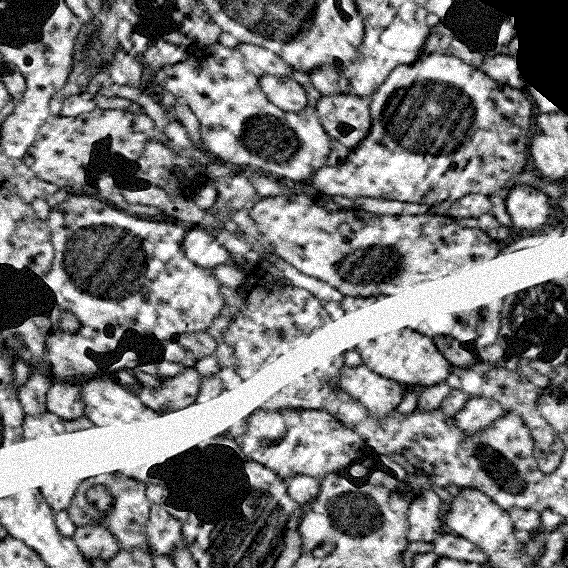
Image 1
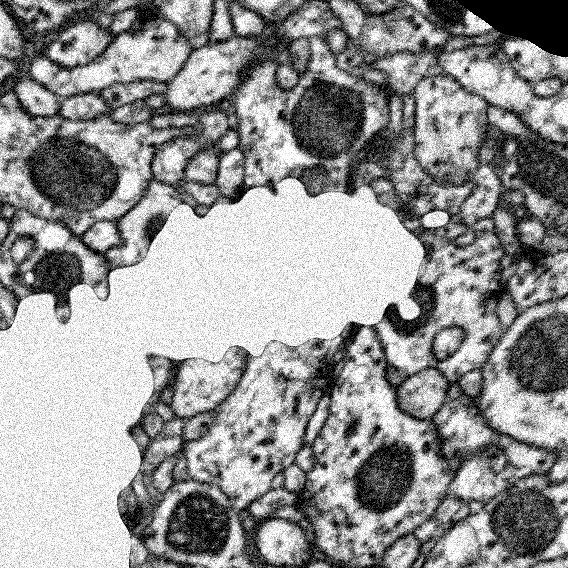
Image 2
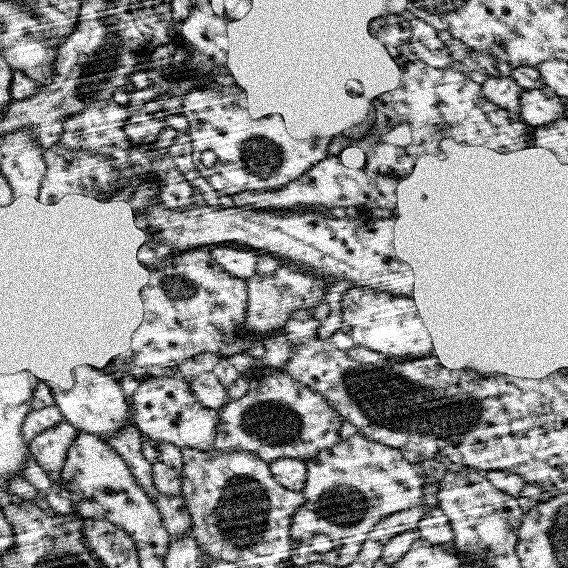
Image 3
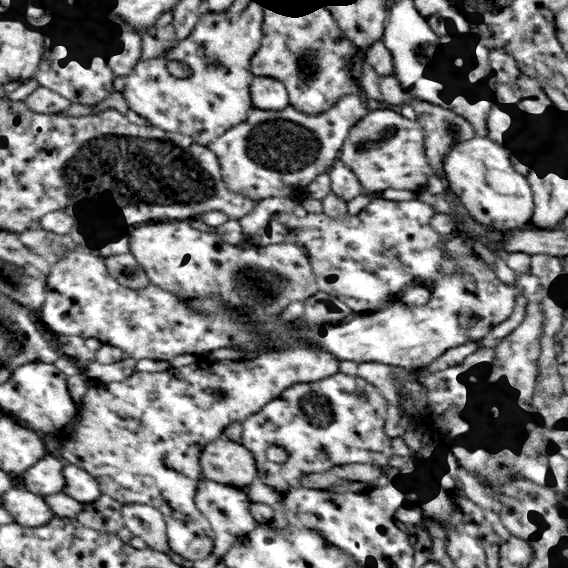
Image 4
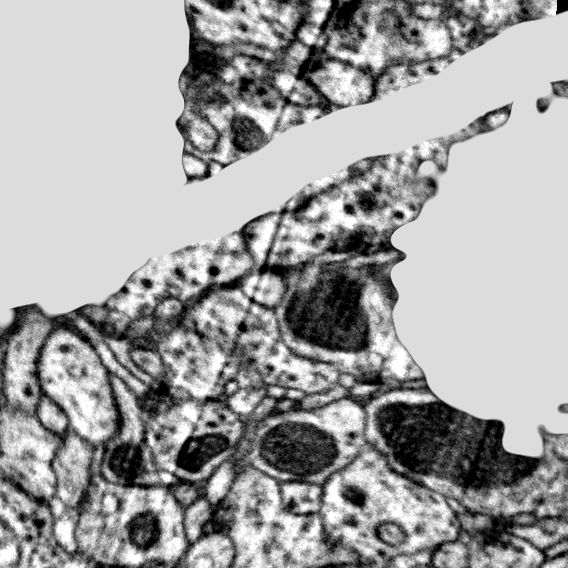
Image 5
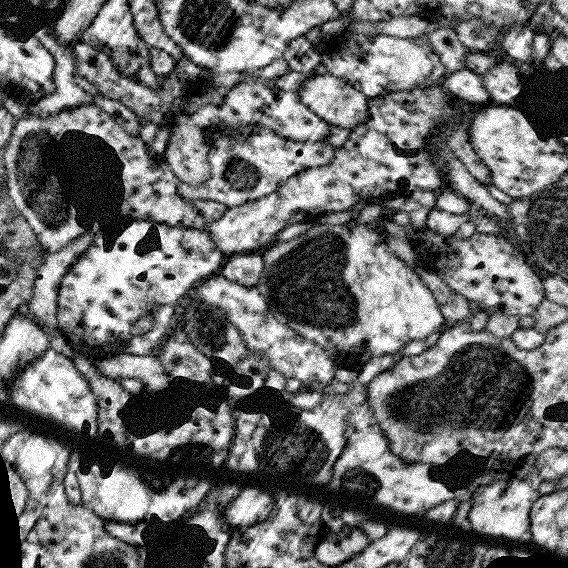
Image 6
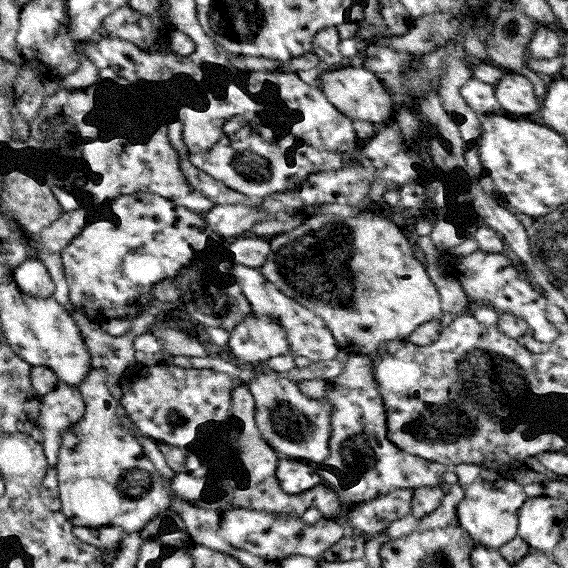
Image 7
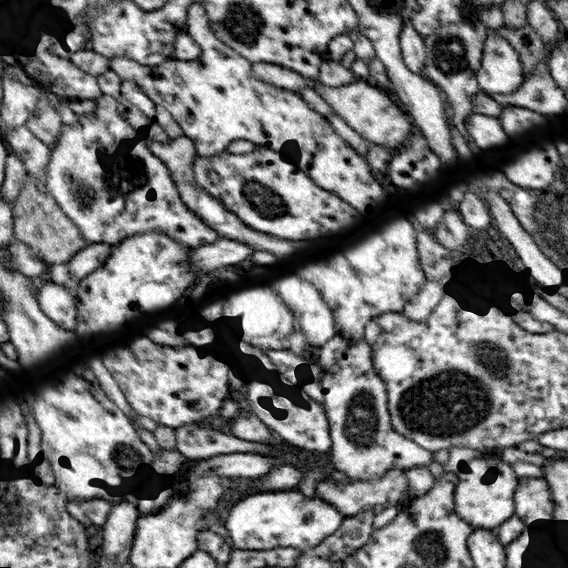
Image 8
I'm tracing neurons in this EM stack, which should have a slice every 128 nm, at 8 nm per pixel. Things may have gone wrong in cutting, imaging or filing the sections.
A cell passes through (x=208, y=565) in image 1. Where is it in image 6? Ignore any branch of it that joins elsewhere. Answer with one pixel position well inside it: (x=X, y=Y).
(x=284, y=548)

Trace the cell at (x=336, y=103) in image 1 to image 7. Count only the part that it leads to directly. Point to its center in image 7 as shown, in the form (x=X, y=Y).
(x=353, y=91)

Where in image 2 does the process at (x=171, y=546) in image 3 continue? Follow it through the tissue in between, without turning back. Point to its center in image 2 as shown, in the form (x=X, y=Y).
(x=37, y=100)

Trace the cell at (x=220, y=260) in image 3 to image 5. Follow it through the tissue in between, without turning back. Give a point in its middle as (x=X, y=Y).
(x=267, y=289)

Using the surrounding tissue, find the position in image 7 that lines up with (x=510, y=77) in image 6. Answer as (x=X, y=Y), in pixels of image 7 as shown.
(x=530, y=92)

